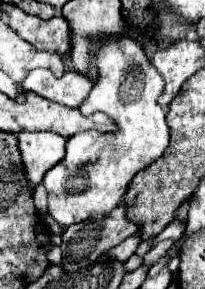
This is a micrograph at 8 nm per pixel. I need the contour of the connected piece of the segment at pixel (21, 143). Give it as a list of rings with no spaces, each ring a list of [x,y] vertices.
[[[20,133],[18,135],[18,149],[24,165],[24,173],[28,185],[34,189],[44,173],[52,169],[64,157],[64,143],[66,139],[56,133]]]

